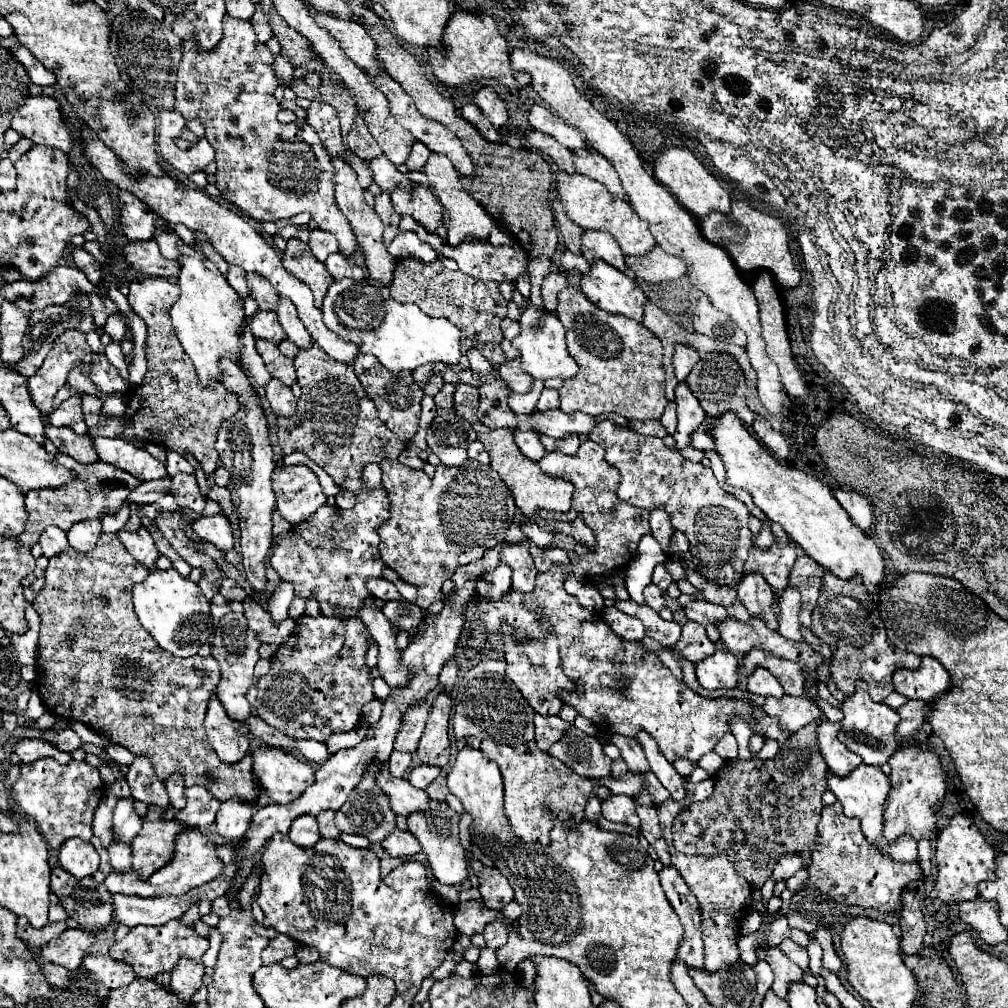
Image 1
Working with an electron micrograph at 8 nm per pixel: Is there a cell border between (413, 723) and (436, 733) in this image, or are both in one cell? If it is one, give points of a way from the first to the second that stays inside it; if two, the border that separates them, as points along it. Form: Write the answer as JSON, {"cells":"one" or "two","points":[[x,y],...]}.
{"cells":"two","points":[[416,753],[419,741],[421,740],[423,731],[425,730],[425,725],[433,701],[436,700],[437,695],[440,695],[443,692]]}

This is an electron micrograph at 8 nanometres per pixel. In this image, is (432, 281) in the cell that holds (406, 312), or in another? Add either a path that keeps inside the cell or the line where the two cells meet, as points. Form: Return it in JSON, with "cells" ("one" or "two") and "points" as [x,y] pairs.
{"cells":"two","points":[[389,288],[391,297],[395,301],[399,303],[414,303],[423,313],[431,317],[444,317],[448,319],[459,328],[460,334]]}

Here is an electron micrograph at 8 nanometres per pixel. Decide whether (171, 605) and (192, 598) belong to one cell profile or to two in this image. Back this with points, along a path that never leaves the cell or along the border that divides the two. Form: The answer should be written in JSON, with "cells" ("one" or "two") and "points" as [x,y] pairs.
{"cells":"one","points":[[182,597]]}

